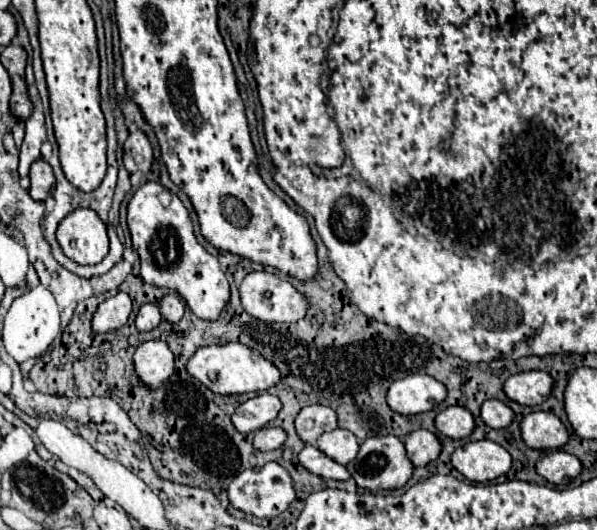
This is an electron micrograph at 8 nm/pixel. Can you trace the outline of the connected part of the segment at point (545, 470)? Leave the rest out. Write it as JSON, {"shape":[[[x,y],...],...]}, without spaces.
{"shape":[[[549,451],[537,463],[537,473],[553,485],[567,485],[581,473],[581,461],[565,451]]]}

